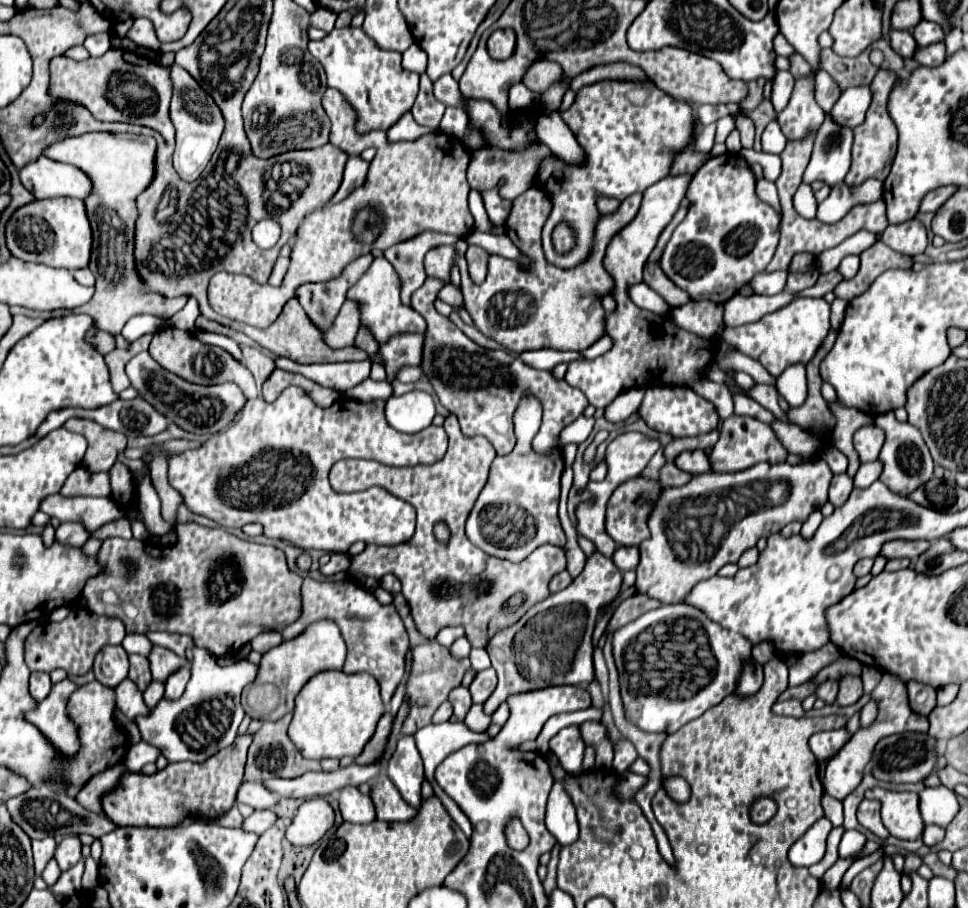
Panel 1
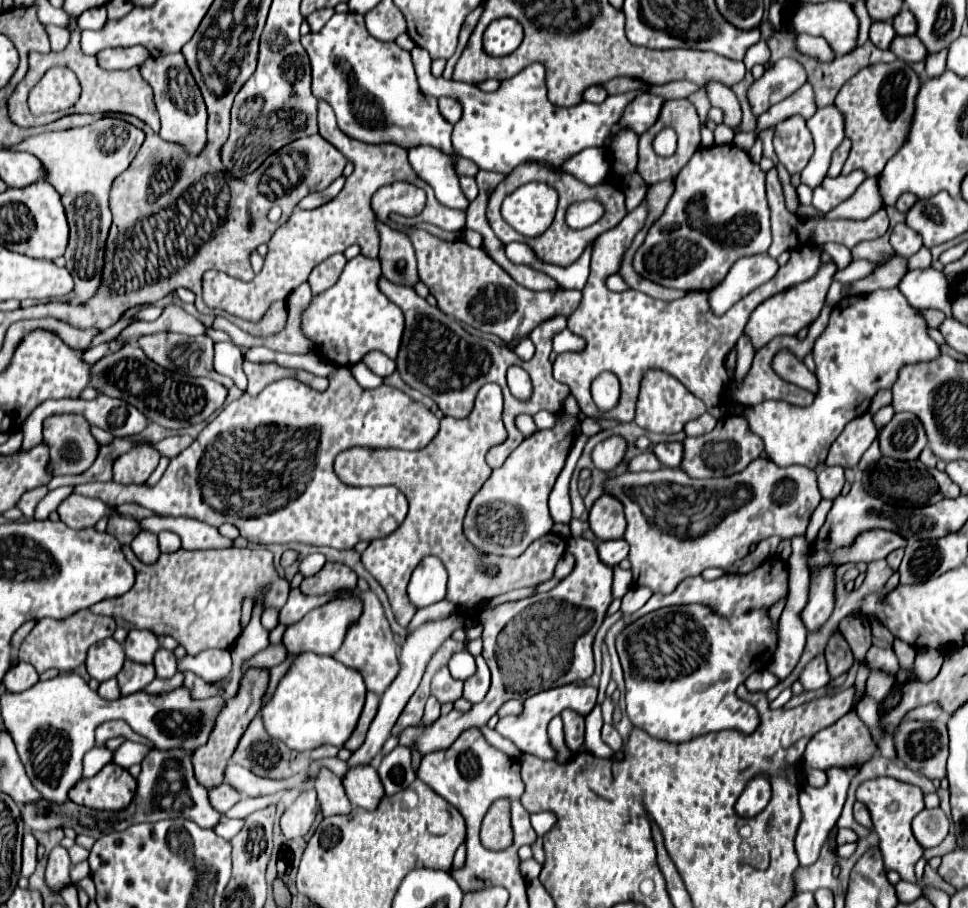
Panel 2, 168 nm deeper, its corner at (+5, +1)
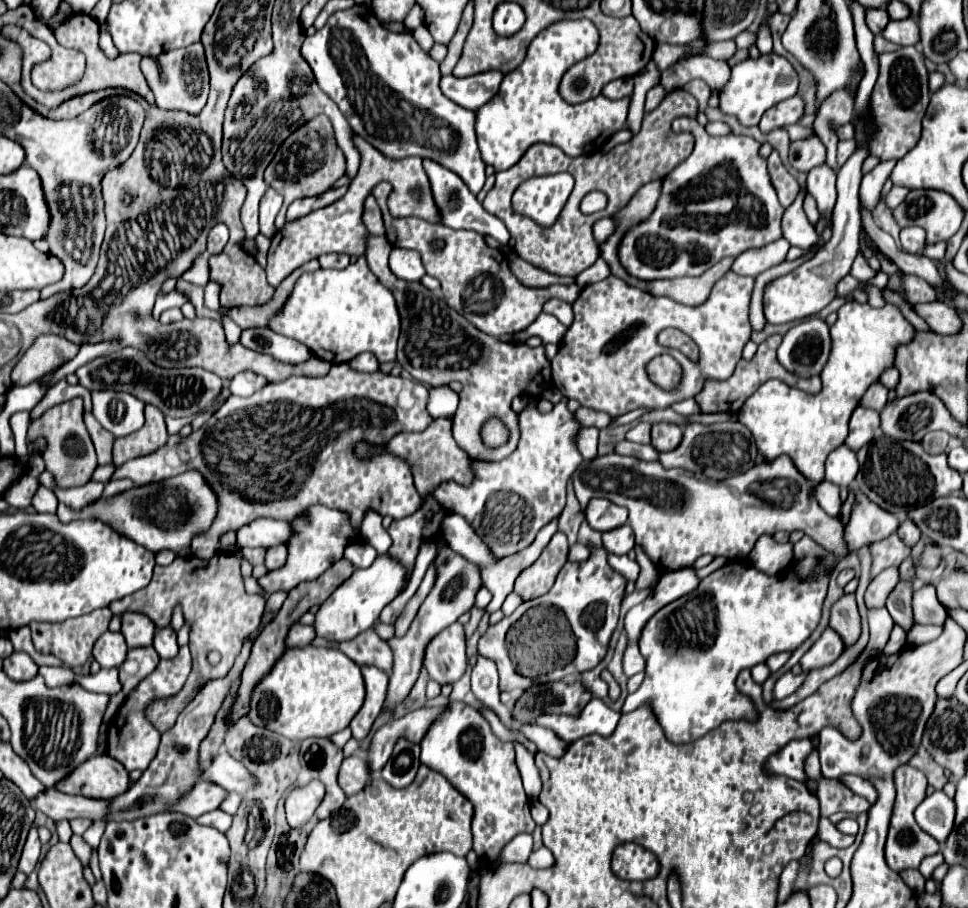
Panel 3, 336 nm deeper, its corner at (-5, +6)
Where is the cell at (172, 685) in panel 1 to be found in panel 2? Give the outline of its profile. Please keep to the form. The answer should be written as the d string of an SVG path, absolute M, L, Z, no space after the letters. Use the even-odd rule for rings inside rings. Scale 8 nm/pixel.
M160 647L156 651L156 655L154 655L154 669L156 669L158 677L170 679L176 673L176 657L174 657L174 653Z

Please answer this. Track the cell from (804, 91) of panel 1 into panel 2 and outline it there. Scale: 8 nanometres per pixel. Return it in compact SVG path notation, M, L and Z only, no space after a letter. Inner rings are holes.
M800 115L784 119L776 125L774 149L780 163L788 169L790 175L800 173L806 167L806 161L814 151L814 141L812 133L806 127L806 121Z

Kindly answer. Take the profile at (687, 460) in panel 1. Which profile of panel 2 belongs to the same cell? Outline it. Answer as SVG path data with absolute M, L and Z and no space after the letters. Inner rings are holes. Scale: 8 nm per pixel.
M656 443L652 451L664 467L678 467L682 461L682 443Z

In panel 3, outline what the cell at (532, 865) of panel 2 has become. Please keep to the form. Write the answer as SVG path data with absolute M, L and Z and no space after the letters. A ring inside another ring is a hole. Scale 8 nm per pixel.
M542 846L540 850L534 850L534 852L530 854L528 864L530 864L532 868L550 868L550 866L554 864L554 856L552 856L552 852L550 852L548 848Z

